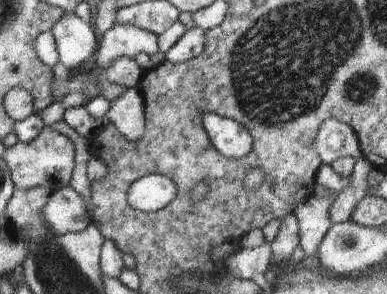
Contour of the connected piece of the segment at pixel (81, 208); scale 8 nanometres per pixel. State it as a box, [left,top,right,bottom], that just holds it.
[42,185,92,235]

